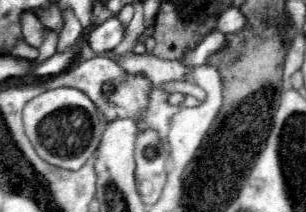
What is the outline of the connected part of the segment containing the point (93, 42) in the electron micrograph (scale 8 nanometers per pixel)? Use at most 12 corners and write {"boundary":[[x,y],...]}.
{"boundary":[[113,16],[91,30],[95,54],[113,50],[123,40],[121,22]]}

